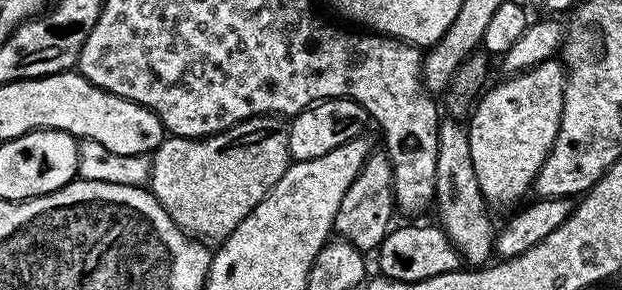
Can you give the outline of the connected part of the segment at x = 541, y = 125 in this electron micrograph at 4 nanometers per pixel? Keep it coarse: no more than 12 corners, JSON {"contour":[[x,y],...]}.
{"contour":[[558,58],[488,86],[467,136],[488,204],[532,190],[559,132]]}

